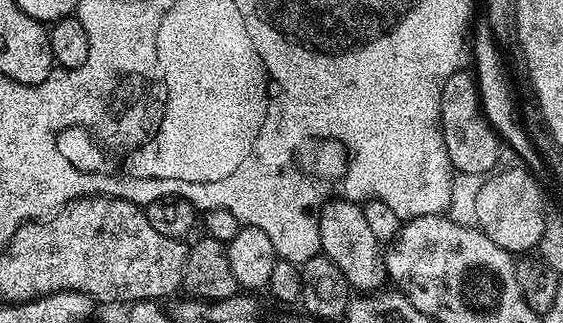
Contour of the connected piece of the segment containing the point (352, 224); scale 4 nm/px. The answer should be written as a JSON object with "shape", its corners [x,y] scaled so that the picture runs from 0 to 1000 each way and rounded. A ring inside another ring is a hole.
{"shape":[[[615,613],[583,616],[567,653],[567,762],[572,789],[599,811],[606,848],[613,848],[620,885],[632,907],[657,910],[682,889],[689,864],[684,780],[648,687],[643,641],[632,622]]]}

